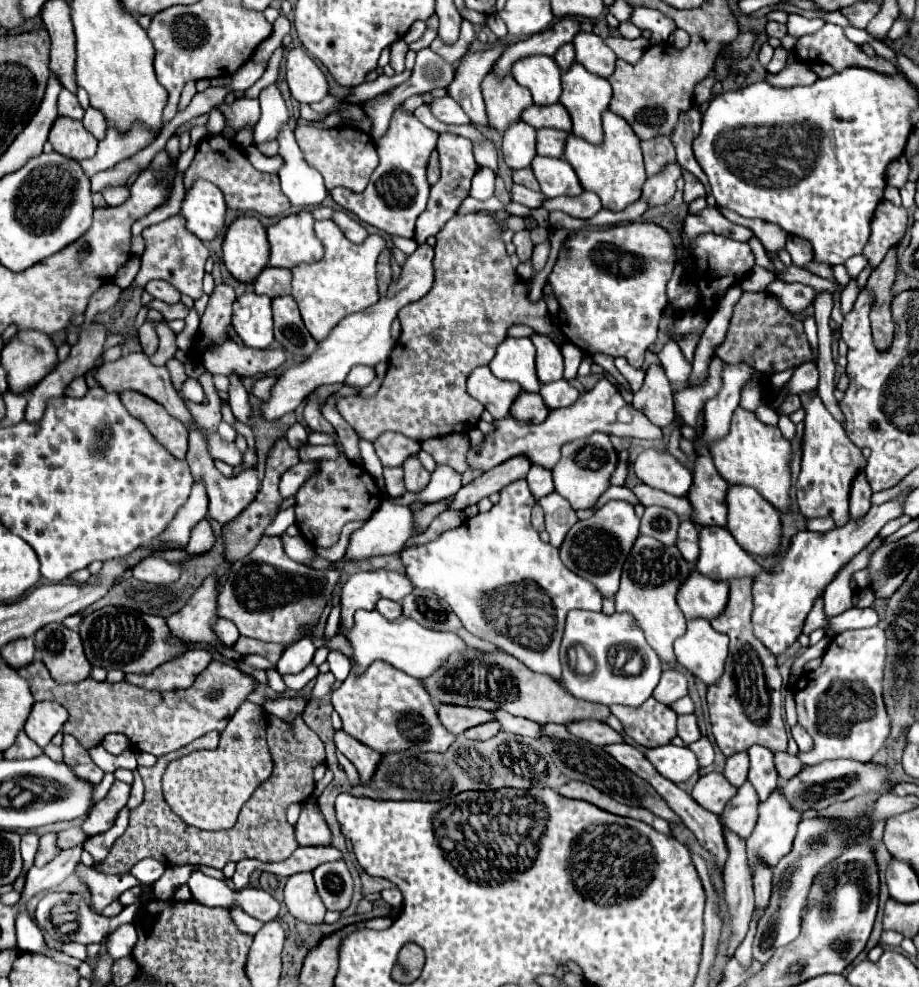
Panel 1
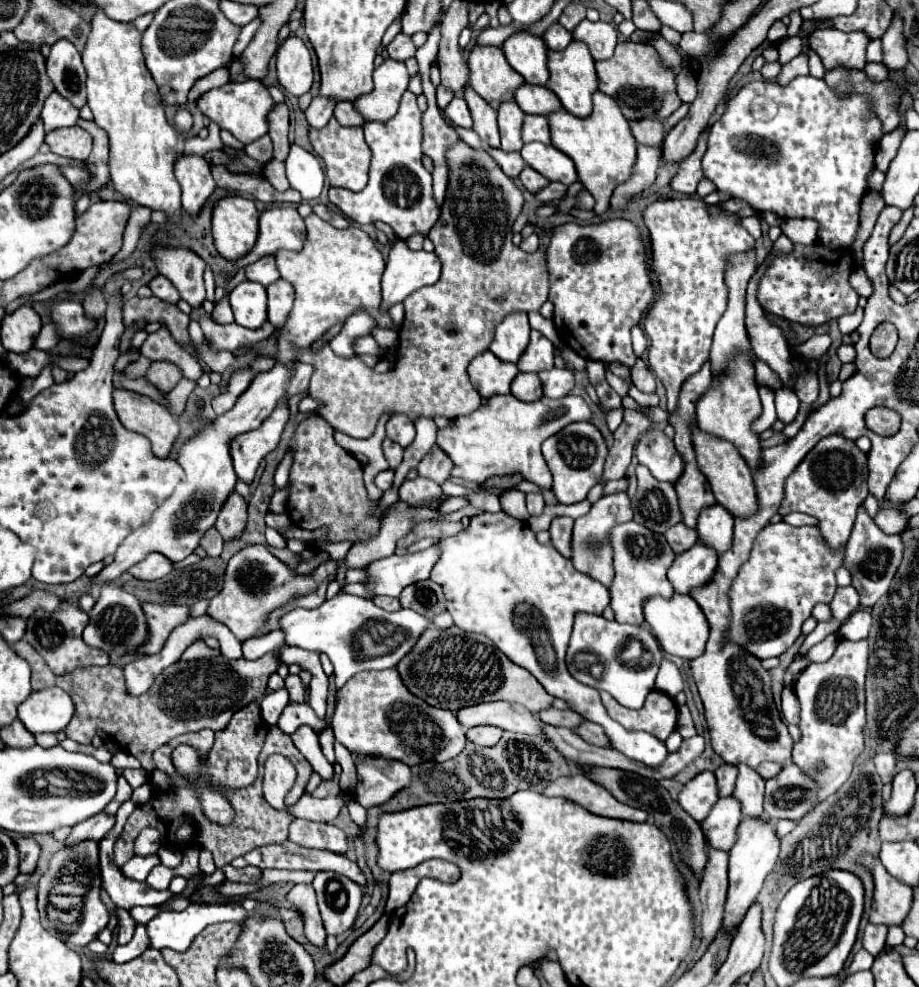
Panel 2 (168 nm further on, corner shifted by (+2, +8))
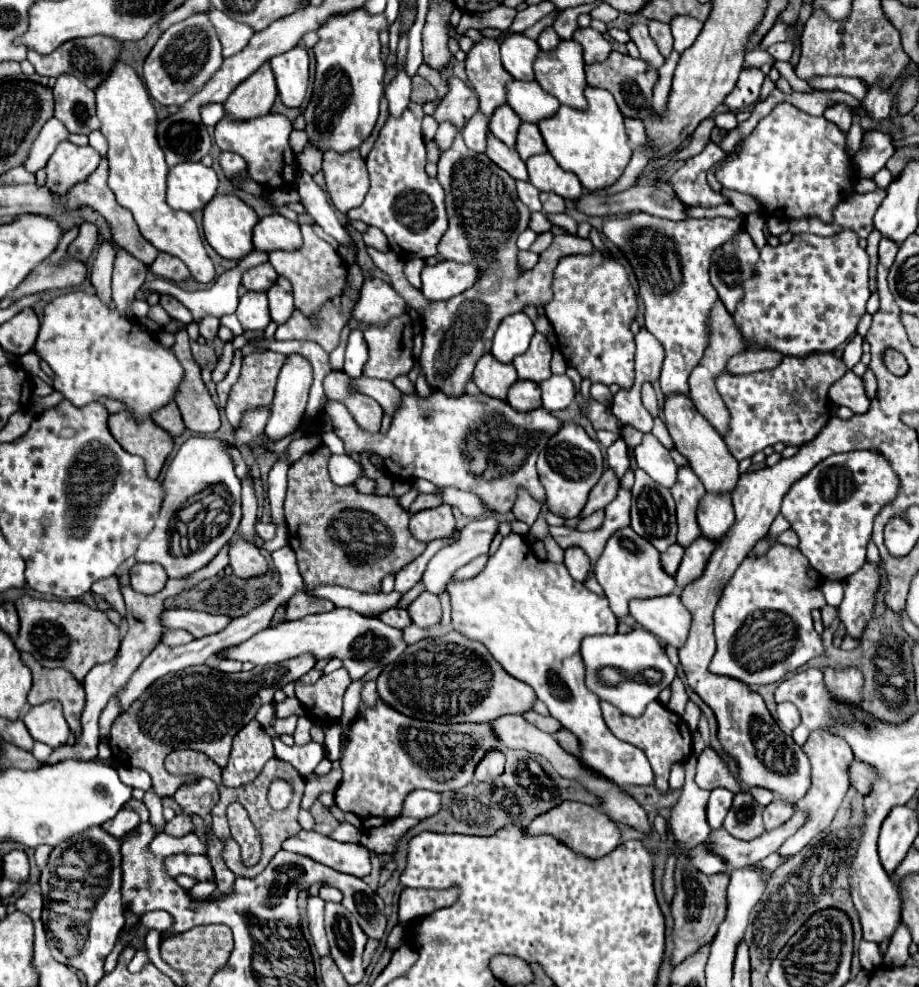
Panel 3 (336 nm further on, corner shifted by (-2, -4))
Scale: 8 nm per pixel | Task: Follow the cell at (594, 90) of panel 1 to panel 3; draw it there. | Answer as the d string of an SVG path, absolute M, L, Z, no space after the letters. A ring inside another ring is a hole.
M561 40L553 52L539 52L535 60L535 80L545 92L555 96L563 106L575 110L587 110L587 98L585 98L587 76L585 76L583 50L575 40Z

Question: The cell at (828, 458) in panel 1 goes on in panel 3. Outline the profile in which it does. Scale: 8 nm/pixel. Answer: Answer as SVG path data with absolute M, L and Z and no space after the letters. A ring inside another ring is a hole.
M871 450L833 454L797 480L781 504L781 514L799 536L799 550L829 582L841 582L865 564L873 518L897 494L897 476L889 462Z

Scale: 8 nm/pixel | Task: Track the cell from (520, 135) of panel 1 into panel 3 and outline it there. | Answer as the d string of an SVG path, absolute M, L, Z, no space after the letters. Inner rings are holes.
M507 104L499 106L499 110L495 110L495 114L493 114L491 122L489 122L491 132L501 142L505 142L509 148L515 148L515 136L517 136L519 126L521 126L521 118Z

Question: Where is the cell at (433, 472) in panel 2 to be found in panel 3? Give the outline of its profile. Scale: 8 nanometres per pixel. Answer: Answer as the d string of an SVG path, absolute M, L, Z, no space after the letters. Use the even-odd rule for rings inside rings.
M439 492L439 494L419 494L419 496L415 498L415 502L411 504L409 512L419 512L419 510L425 510L425 508L435 508L435 506L439 506L441 502L443 502L441 492Z

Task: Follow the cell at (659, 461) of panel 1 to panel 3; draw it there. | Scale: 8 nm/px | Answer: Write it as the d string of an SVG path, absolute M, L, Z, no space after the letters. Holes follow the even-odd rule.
M645 434L643 442L635 448L635 460L637 466L655 482L663 484L665 488L673 488L677 480L677 464L669 456L669 450L653 434Z

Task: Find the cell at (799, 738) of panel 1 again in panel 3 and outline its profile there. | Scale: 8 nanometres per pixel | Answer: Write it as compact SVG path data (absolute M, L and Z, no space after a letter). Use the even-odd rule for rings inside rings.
M791 702L777 704L777 720L779 720L781 730L783 730L783 732L787 732L787 734L791 734L791 732L799 726L799 722L801 722L797 706L795 706L795 704L791 704Z

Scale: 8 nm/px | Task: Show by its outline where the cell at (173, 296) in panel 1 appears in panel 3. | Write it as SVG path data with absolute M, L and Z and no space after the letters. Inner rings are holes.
M161 294L161 302L159 302L159 304L167 310L167 314L169 314L171 318L175 318L175 320L179 320L179 322L183 322L183 324L193 322L191 312L189 312L177 298L173 298L173 296L169 296L169 294Z

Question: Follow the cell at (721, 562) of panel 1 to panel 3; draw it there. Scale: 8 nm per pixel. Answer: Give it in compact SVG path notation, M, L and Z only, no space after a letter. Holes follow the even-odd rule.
M705 494L705 498L699 502L697 512L701 534L719 544L719 540L729 532L729 528L735 524L735 514L731 506L729 494Z

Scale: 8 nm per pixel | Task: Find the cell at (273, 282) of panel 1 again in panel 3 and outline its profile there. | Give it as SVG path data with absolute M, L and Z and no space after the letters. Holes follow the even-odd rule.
M265 262L265 264L259 264L259 266L251 268L251 270L247 270L247 272L243 274L241 284L243 284L247 290L267 292L267 288L271 288L271 284L275 284L277 278L279 278L279 276L277 276L275 268L271 268L271 264Z

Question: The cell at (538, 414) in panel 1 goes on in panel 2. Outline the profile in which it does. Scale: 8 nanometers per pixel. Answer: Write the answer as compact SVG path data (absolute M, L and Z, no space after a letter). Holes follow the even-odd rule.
M519 372L511 382L511 394L521 402L535 402L543 396L541 380L537 374L523 374Z

